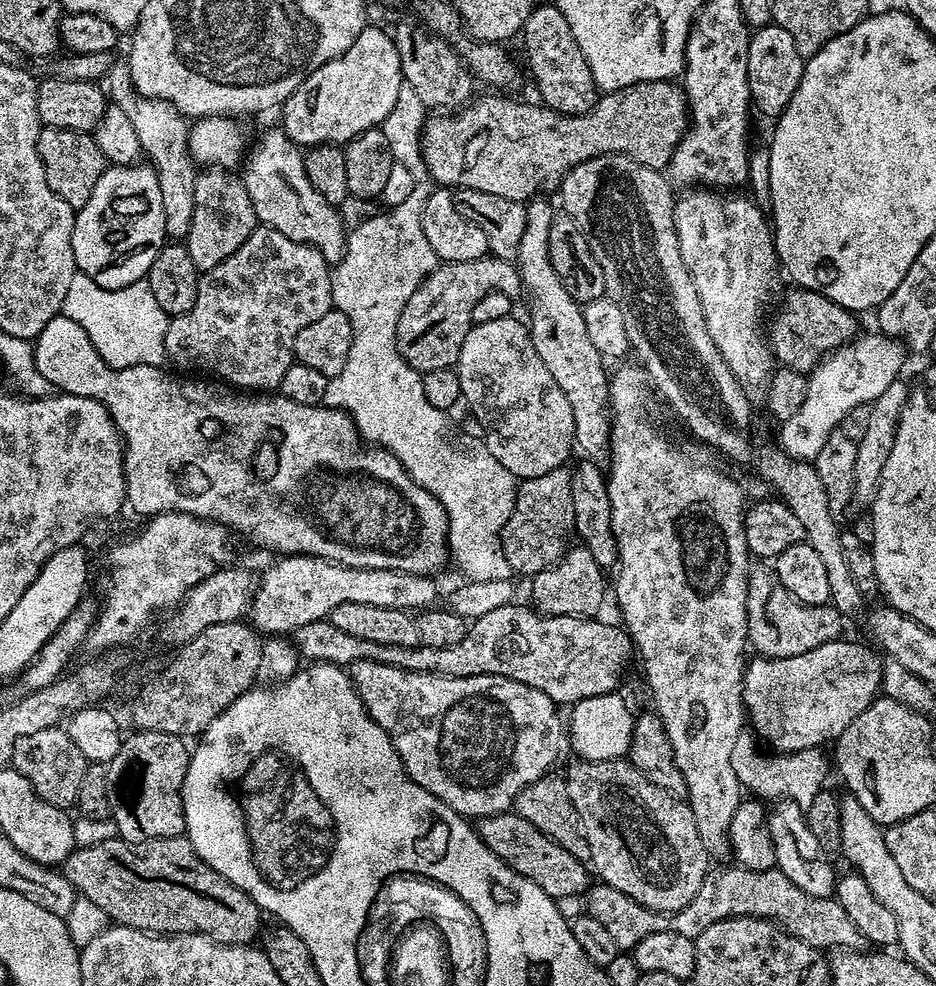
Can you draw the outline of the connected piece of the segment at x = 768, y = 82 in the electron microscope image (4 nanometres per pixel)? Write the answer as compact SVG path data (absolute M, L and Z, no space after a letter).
M770 23L765 28L757 28L748 37L748 85L755 111L764 116L779 118L786 110L798 82L802 82L805 56L798 54L794 37L782 26Z

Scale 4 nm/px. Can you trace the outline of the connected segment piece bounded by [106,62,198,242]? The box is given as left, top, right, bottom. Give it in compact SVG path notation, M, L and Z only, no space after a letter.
M113 63L106 77L106 96L111 103L122 108L130 118L141 143L141 150L147 163L156 170L158 188L162 190L162 218L164 235L169 241L184 242L188 239L191 219L195 208L195 182L197 165L188 152L189 121L169 100L151 100L140 96L128 73L127 63Z

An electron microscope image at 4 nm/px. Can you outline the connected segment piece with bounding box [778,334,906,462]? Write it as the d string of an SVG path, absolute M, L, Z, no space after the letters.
M875 334L857 335L850 344L843 344L828 353L811 372L807 373L806 400L794 418L779 425L779 447L791 460L815 461L818 450L822 450L826 438L839 429L842 418L854 410L854 406L871 404L890 386L890 382L901 379L900 367L904 364L906 349L895 336Z

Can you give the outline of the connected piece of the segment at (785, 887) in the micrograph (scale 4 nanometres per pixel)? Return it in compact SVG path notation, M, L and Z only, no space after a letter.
M739 866L731 867L726 869L725 872L713 871L711 875L704 879L698 894L694 894L694 898L689 904L682 910L670 913L650 910L646 906L634 902L634 898L622 894L622 890L614 890L614 886L596 882L589 887L586 893L586 915L594 918L610 934L610 938L614 938L614 946L618 950L634 949L638 946L638 942L642 942L642 938L647 938L648 935L658 934L659 932L682 934L686 938L695 940L697 936L702 934L702 930L706 930L714 922L729 918L759 918L773 921L779 924L785 932L790 933L791 936L797 936L799 940L806 942L810 947L817 950L825 950L824 948L860 950L865 947L866 941L863 934L858 930L858 926L854 926L854 922L850 922L846 910L842 910L839 899L832 896L811 896L806 894L806 890L798 890L798 886L794 886L794 882L790 882L790 878L786 878L786 874L782 874L777 867L761 872Z

